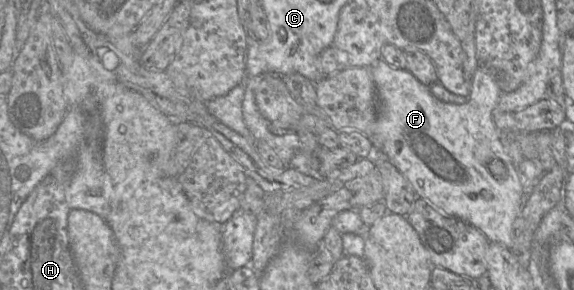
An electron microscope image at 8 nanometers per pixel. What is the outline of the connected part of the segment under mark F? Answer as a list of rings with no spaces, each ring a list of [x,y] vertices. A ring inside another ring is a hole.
[[[382,58],[373,65],[371,70],[379,102],[377,118],[372,126],[371,134],[369,135],[369,139],[374,148],[383,153],[385,157],[388,158],[388,160],[398,169],[398,171],[411,183],[418,198],[431,202],[435,207],[439,208],[439,210],[474,226],[480,230],[490,242],[500,243],[512,250],[513,224],[517,217],[520,216],[523,204],[525,203],[525,182],[512,159],[507,154],[504,145],[501,142],[501,130],[497,128],[493,120],[493,115],[495,111],[497,111],[497,105],[502,91],[492,74],[483,66],[479,66],[471,78],[471,92],[468,96],[468,101],[464,104],[453,104],[437,99],[431,93],[429,86],[422,84],[410,71],[407,69],[395,69],[387,64]],[[494,159],[501,160],[507,169],[507,177],[502,181],[497,180],[489,171],[488,166],[493,164],[492,161]]]

